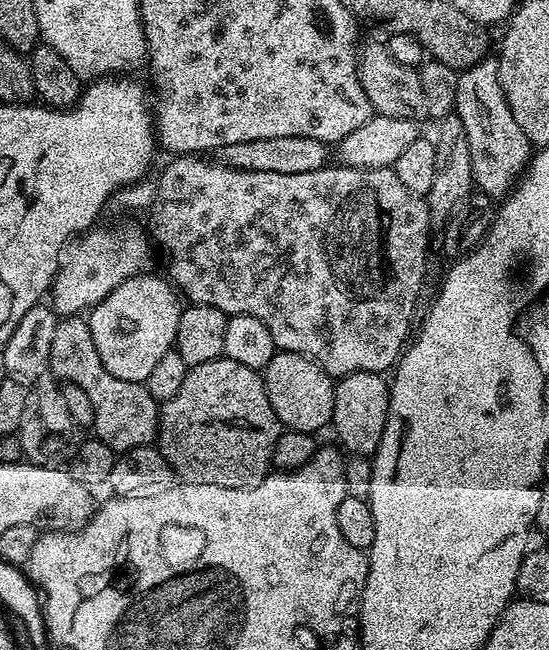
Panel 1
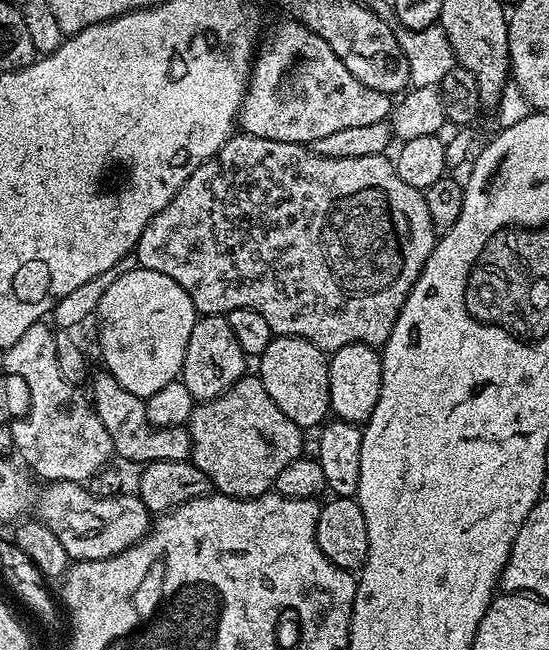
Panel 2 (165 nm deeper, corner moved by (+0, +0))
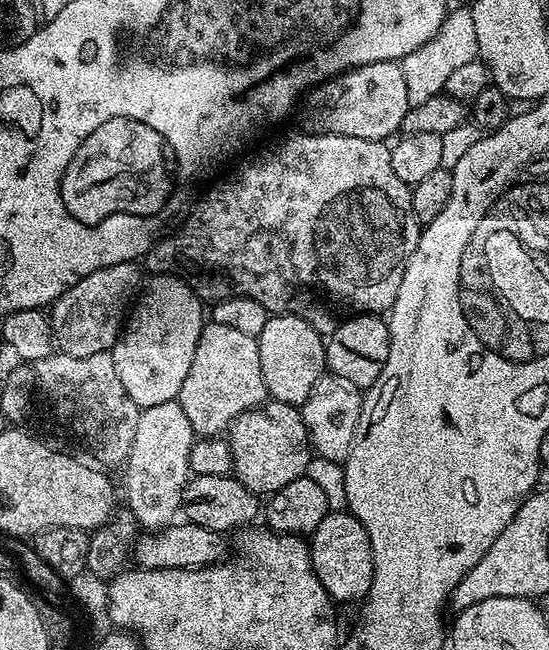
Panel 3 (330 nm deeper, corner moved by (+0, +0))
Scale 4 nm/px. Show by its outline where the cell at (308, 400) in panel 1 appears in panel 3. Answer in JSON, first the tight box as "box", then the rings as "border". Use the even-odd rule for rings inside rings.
{"box":[258,315,326,406],"border":[[[269,315],[258,342],[258,362],[262,362],[262,378],[269,397],[278,402],[302,406],[314,390],[314,382],[326,372],[325,337],[310,322],[297,316]]]}

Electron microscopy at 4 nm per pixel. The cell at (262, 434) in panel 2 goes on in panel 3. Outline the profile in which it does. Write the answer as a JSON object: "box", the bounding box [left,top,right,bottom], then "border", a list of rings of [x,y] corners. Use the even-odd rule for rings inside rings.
{"box":[226,399,314,498],"border":[[[273,399],[241,414],[228,429],[226,439],[232,455],[231,475],[260,498],[271,496],[282,490],[282,486],[294,482],[294,478],[305,475],[307,464],[314,457],[300,408]]]}

